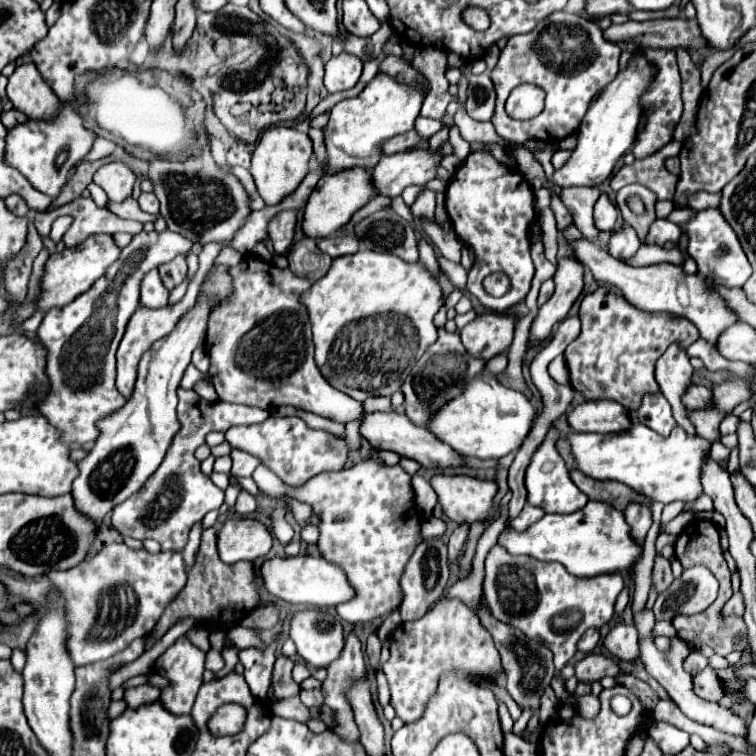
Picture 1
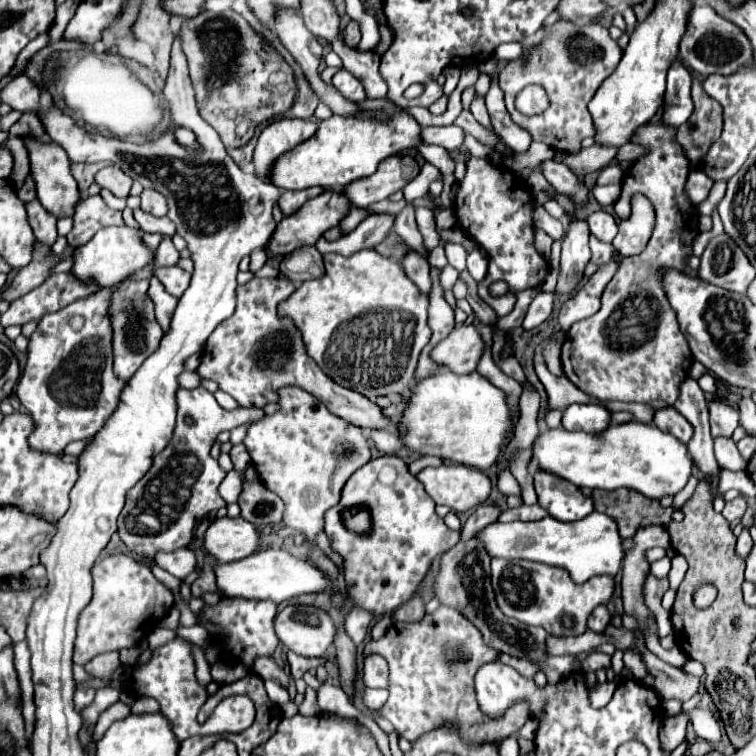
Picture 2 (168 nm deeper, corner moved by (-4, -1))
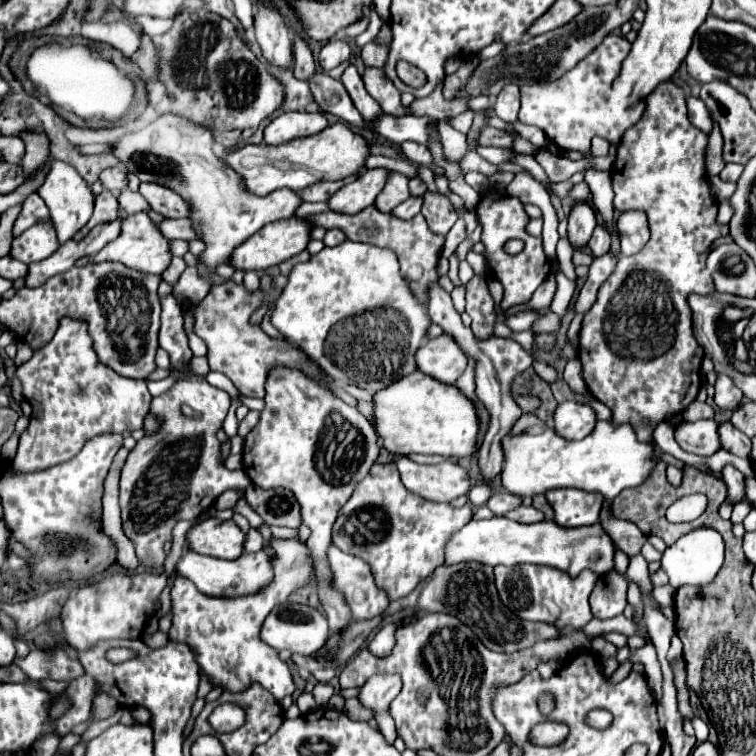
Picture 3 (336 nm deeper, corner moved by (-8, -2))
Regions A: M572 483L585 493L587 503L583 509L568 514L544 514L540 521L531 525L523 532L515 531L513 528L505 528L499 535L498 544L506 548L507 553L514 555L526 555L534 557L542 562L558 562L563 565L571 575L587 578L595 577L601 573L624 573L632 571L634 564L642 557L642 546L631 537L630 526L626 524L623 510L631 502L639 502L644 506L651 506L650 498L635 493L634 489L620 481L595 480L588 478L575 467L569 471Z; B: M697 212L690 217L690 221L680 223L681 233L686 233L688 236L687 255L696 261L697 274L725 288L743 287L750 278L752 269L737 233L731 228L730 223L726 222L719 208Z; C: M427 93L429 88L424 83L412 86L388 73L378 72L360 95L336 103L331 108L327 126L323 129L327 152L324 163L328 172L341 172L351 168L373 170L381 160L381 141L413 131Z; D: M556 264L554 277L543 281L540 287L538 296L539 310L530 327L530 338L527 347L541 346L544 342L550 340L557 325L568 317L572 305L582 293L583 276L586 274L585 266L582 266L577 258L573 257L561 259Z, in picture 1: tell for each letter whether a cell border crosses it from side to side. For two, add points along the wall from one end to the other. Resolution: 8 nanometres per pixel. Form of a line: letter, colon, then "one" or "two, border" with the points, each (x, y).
A: two, border (587, 500), (603, 500), (622, 511)
B: one
C: one
D: two, border (553, 277), (553, 293), (539, 306)

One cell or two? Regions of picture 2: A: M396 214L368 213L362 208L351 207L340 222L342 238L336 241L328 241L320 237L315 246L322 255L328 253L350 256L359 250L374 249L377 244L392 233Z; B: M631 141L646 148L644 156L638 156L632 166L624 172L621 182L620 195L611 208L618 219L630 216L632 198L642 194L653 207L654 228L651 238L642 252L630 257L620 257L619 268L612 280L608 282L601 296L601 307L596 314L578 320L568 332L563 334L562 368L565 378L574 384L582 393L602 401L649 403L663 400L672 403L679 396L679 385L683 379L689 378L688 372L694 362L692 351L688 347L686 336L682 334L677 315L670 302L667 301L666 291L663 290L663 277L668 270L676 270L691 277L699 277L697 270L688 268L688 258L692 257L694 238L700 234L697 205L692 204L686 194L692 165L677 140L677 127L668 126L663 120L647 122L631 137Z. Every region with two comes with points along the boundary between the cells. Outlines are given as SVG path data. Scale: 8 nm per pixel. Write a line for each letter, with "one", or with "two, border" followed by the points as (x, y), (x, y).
A: two, border (369, 214), (356, 227), (342, 236)
B: one

